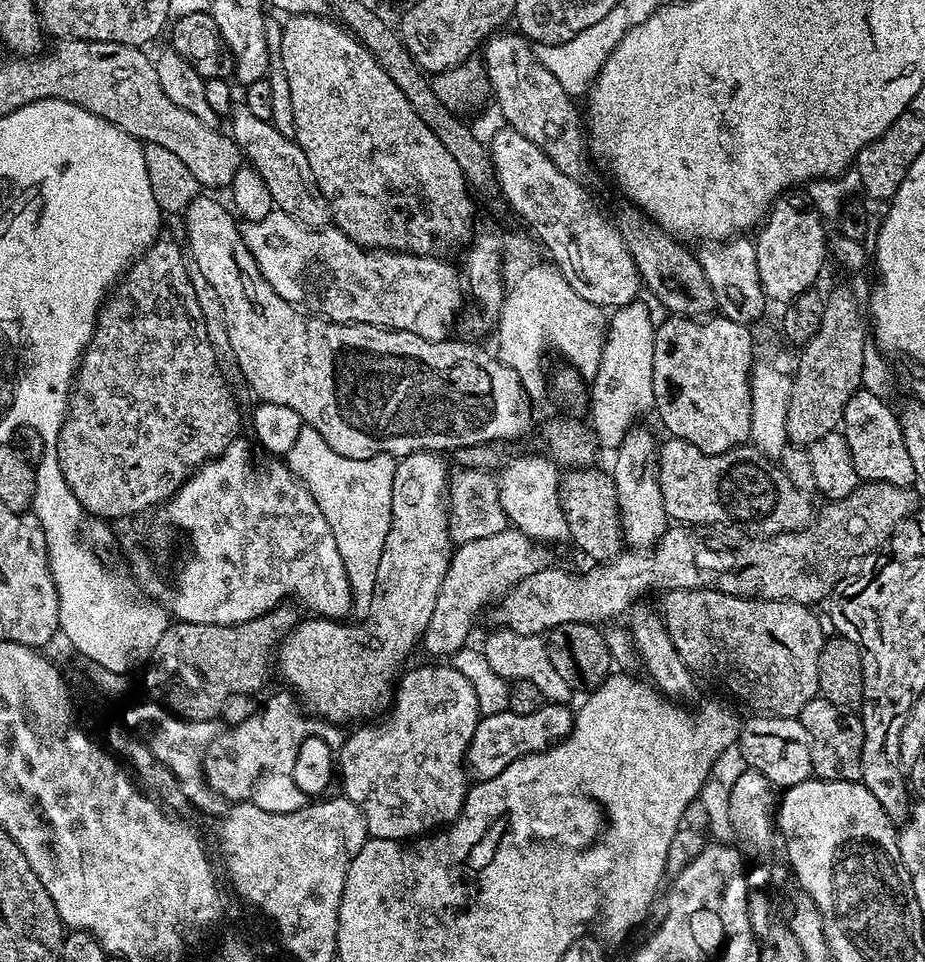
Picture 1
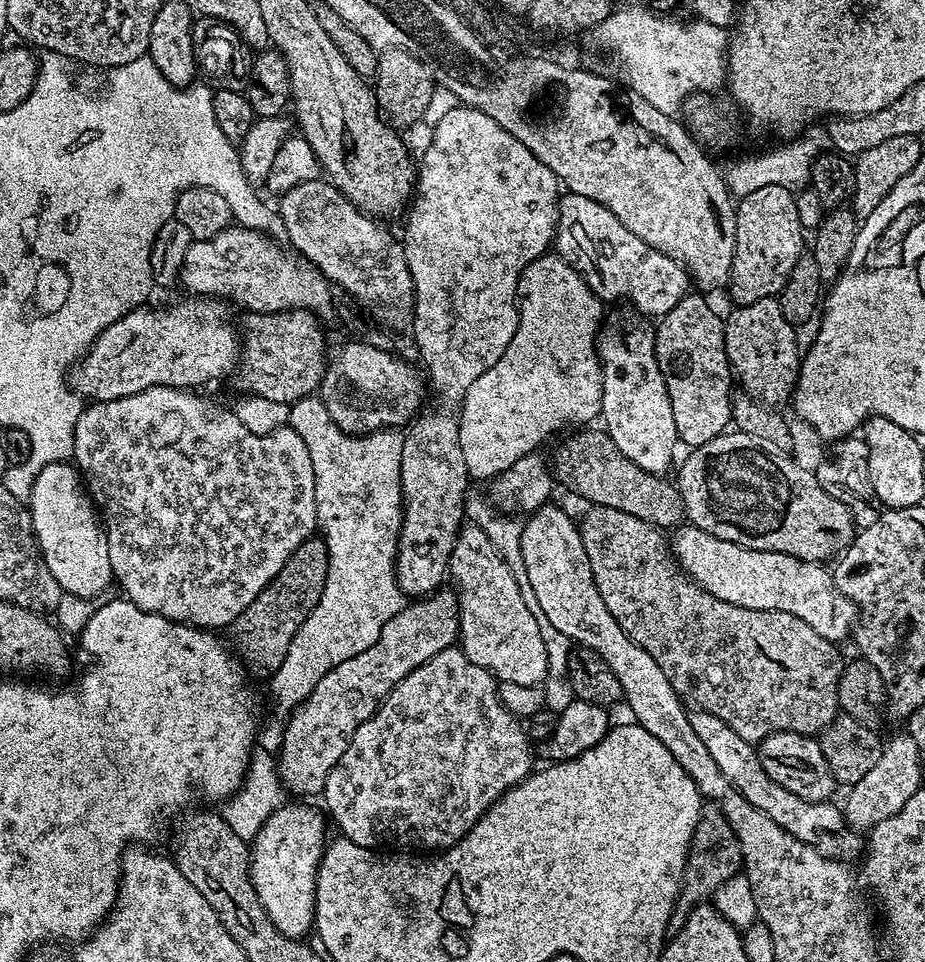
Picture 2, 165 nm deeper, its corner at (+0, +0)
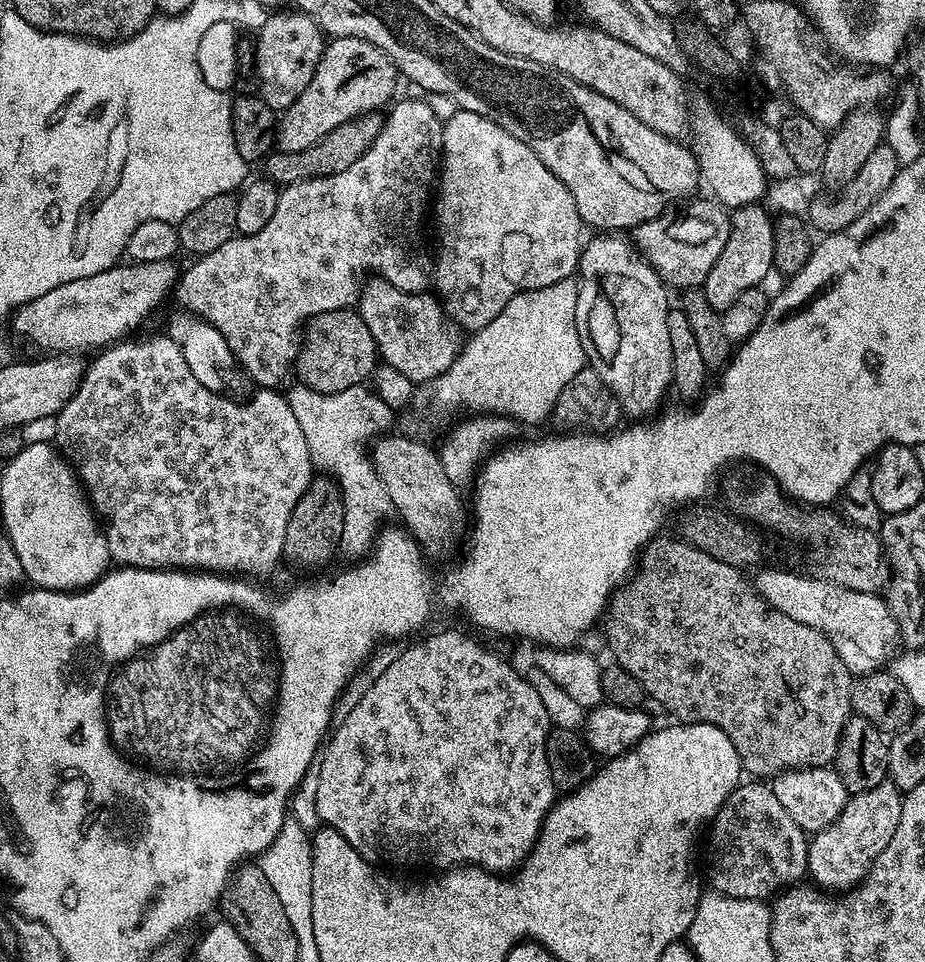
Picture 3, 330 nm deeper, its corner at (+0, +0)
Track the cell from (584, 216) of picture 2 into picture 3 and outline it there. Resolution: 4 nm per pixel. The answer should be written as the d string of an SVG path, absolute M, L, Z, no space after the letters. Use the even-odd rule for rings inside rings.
M700 200L697 204L690 205L685 216L657 216L634 229L636 247L644 253L648 263L660 275L665 285L673 289L699 289L718 262L732 233L732 216L723 204L708 200Z

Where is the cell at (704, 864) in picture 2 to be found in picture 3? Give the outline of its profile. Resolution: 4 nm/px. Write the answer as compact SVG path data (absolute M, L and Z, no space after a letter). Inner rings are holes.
M764 782L741 783L728 796L728 801L718 810L710 825L712 849L708 852L708 880L711 891L724 896L733 896L743 900L771 901L777 894L783 893L789 886L796 886L805 879L808 870L809 837L805 831L790 818L790 814L778 802L771 787Z

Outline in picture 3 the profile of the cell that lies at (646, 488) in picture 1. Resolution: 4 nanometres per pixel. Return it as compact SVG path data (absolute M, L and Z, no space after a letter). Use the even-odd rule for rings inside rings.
M596 234L592 241L589 239L583 245L580 253L580 266L578 269L578 283L580 286L580 294L578 296L578 310L576 311L576 321L578 322L578 330L580 331L580 341L584 347L584 355L587 363L590 365L591 371L596 372L601 378L602 382L608 385L612 390L613 397L617 404L625 413L628 412L632 418L648 418L653 415L652 411L659 406L664 400L664 395L668 392L668 387L671 389L674 384L674 353L672 350L672 337L674 335L674 328L668 325L668 292L660 275L648 263L648 259L644 253L636 247L631 239L628 240L627 235L624 234Z

